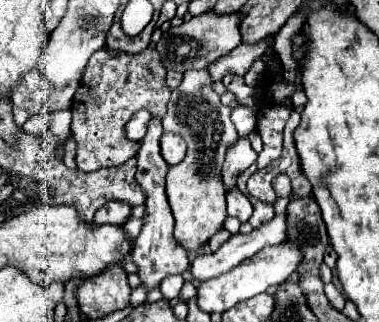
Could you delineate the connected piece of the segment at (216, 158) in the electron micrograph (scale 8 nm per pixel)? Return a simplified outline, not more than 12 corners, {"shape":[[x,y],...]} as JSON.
{"shape":[[204,71],[172,91],[164,133],[174,239],[198,251],[224,225],[222,163],[238,137]]}

